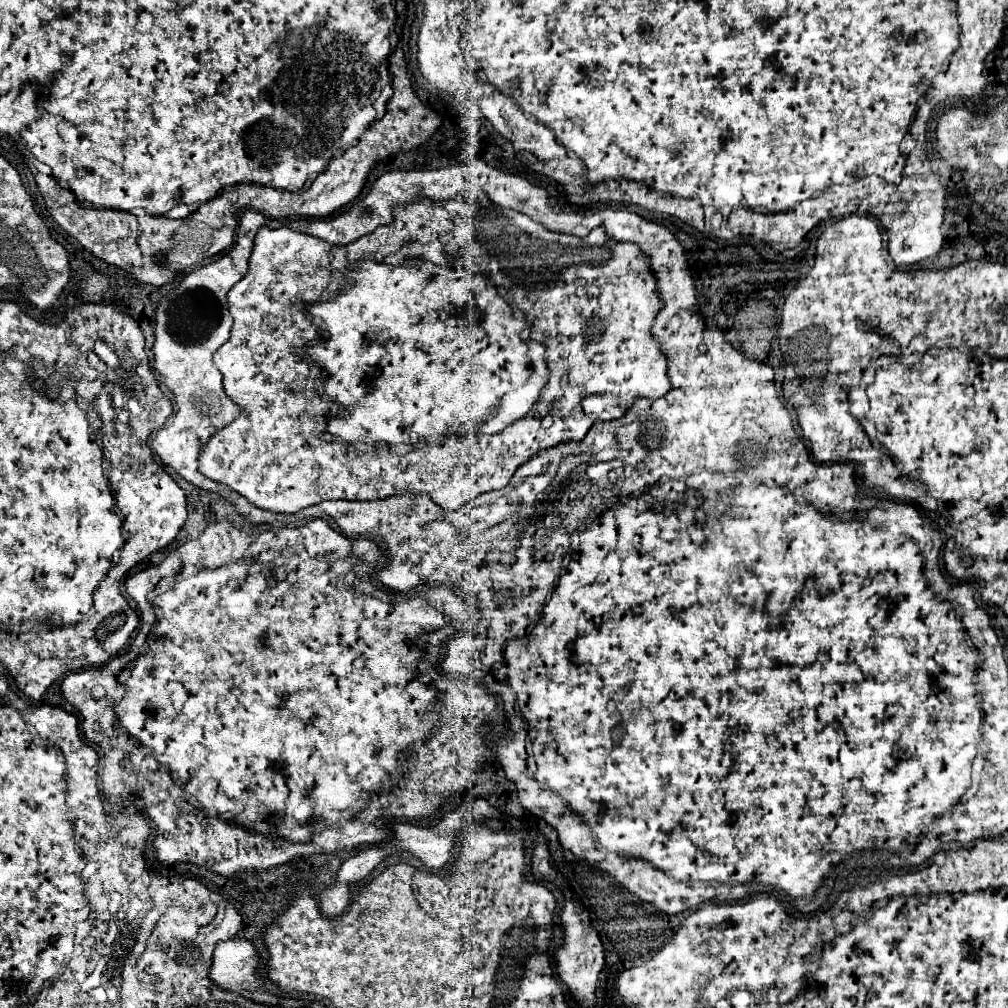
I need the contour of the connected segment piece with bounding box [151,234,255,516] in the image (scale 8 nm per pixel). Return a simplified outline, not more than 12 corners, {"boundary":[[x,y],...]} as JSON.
{"boundary":[[247,252],[183,276],[155,308],[155,370],[173,414],[151,446],[183,480],[249,516],[197,472],[197,452],[239,408],[215,350]]}

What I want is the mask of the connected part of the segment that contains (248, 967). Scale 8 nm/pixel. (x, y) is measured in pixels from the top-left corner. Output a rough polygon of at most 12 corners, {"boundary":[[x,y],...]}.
{"boundary":[[249,940],[215,946],[209,978],[223,990],[275,1006],[257,976]]}

